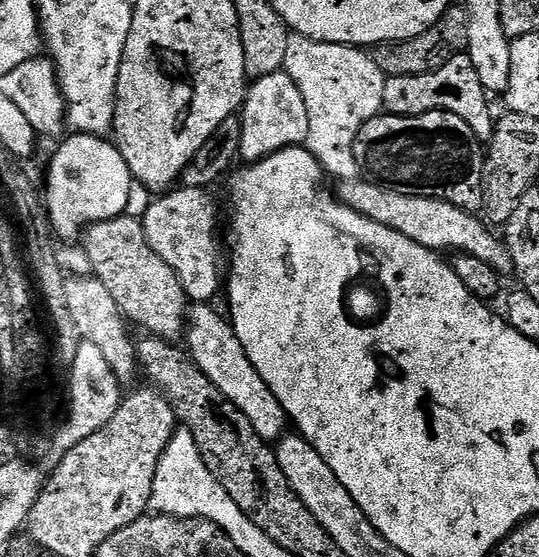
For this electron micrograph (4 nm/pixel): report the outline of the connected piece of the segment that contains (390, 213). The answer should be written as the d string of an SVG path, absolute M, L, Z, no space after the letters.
M367 179L339 182L338 196L346 207L374 223L382 223L382 227L390 227L398 235L406 235L406 239L414 239L414 243L422 247L441 255L464 253L474 256L482 259L483 263L488 263L500 275L513 272L512 256L507 244L497 234L496 238L491 233L493 230L475 213L468 213L438 199L402 195L384 185L375 185Z

